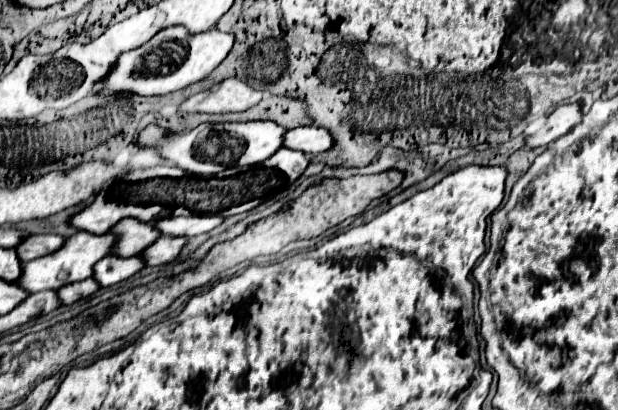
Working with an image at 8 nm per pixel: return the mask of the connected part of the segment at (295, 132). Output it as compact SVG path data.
M306 125L306 127L290 129L286 133L284 145L308 155L318 155L334 145L334 137L330 135L328 129L322 129L318 125Z

